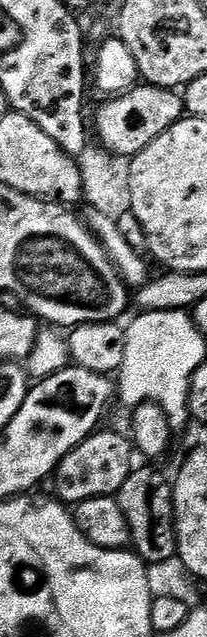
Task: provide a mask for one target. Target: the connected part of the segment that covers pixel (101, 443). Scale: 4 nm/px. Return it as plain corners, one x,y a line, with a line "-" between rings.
124,431
121,432
92,432
84,442
75,446
75,450
71,450
71,454
63,458
63,462
59,462
55,473
56,499
66,506
76,506
87,502
87,498
116,497
117,491
123,482
127,482
135,467
135,449
130,437

